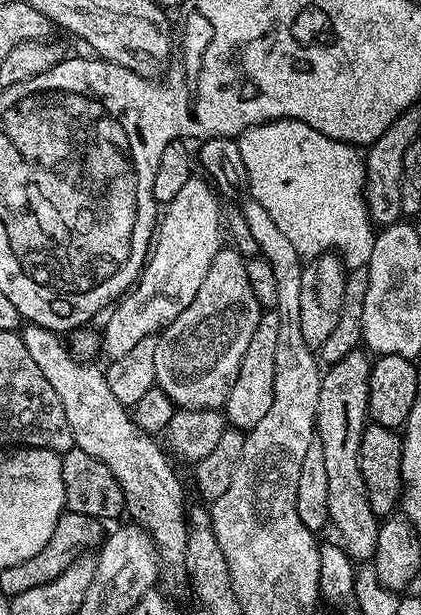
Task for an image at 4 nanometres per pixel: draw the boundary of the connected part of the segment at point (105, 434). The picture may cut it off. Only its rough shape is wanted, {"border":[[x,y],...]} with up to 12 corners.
{"border":[[57,332],[28,355],[74,444],[116,475],[163,570],[186,564],[188,504],[171,458]]}

